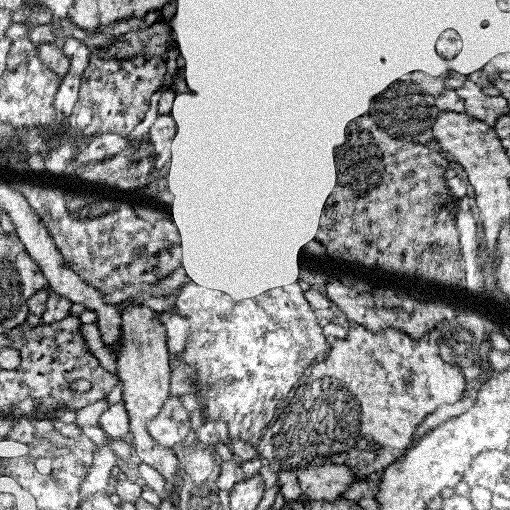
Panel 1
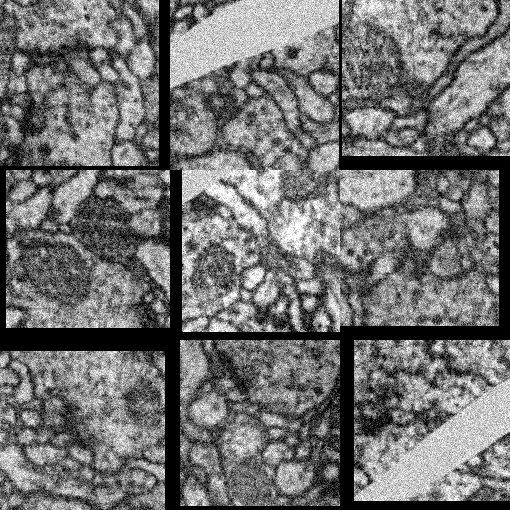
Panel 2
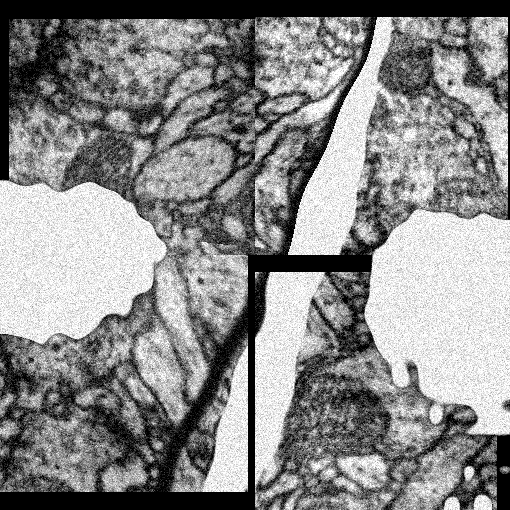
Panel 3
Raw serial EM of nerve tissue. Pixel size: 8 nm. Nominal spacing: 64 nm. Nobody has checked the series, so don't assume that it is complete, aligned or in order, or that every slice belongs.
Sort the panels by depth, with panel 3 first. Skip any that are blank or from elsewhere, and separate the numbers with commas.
3, 1, 2

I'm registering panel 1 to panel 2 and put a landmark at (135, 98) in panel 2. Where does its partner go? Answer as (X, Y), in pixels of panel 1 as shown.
(107, 449)

